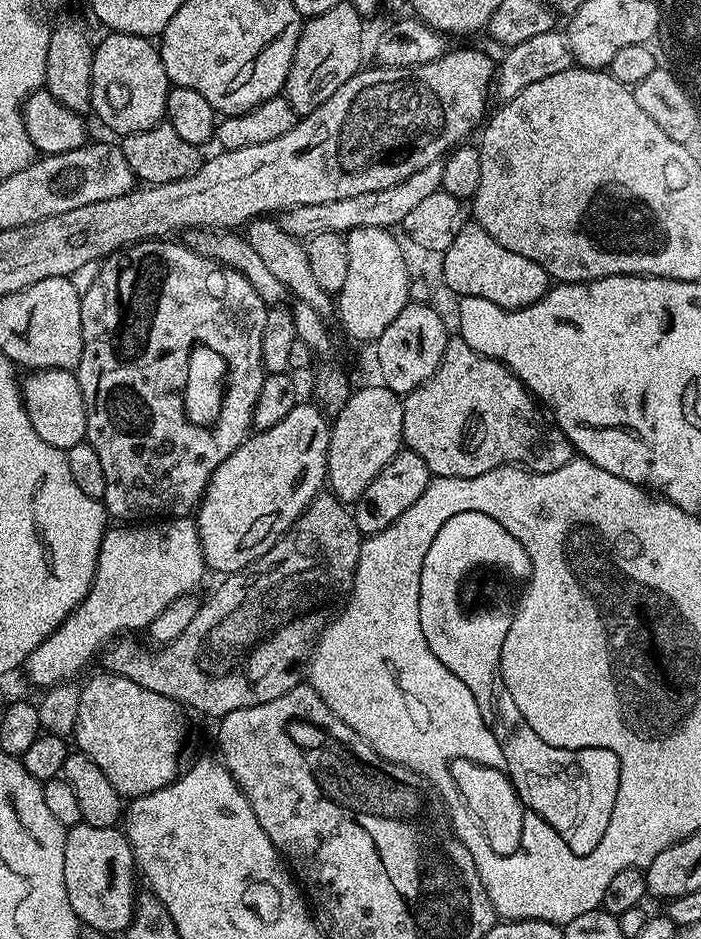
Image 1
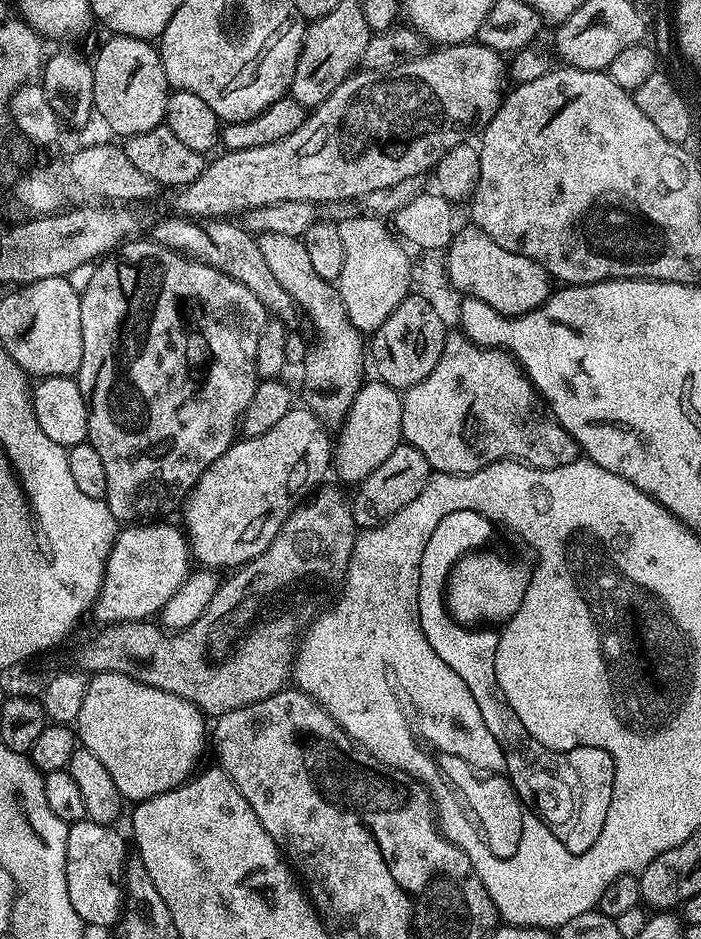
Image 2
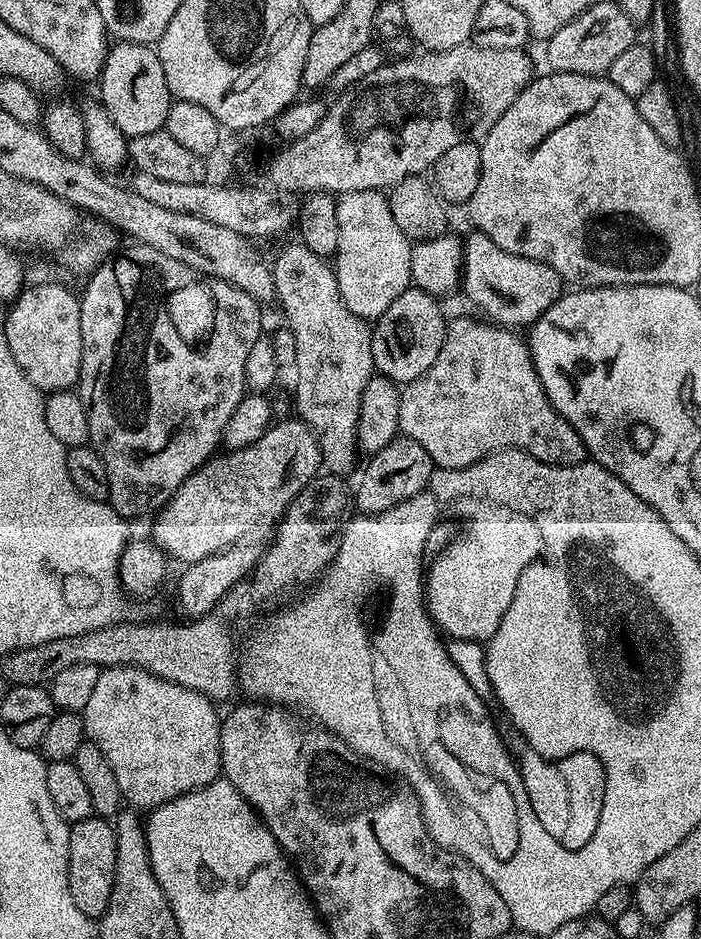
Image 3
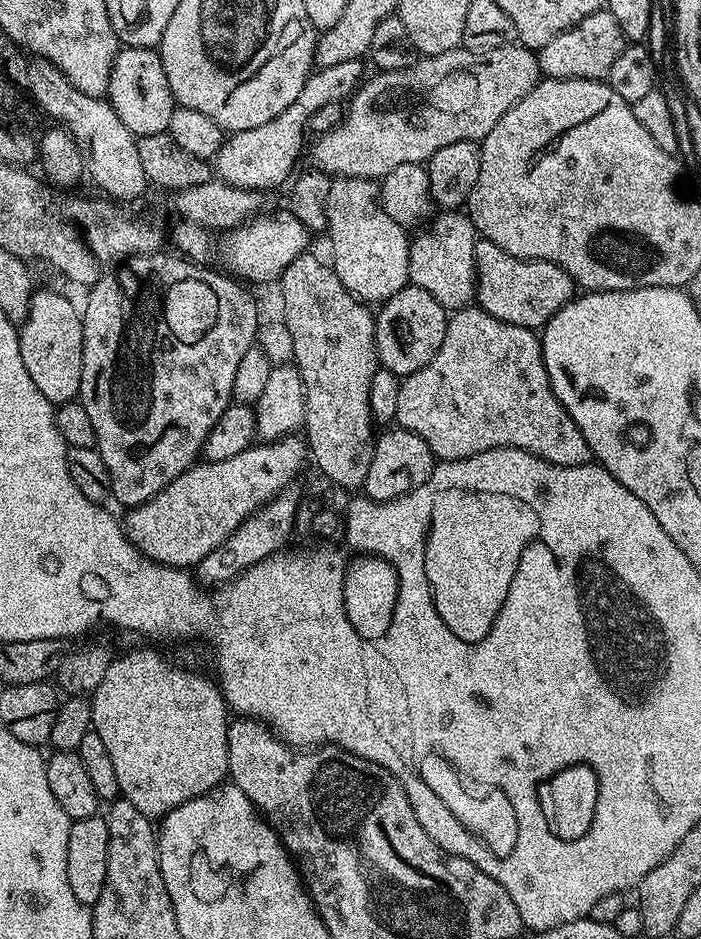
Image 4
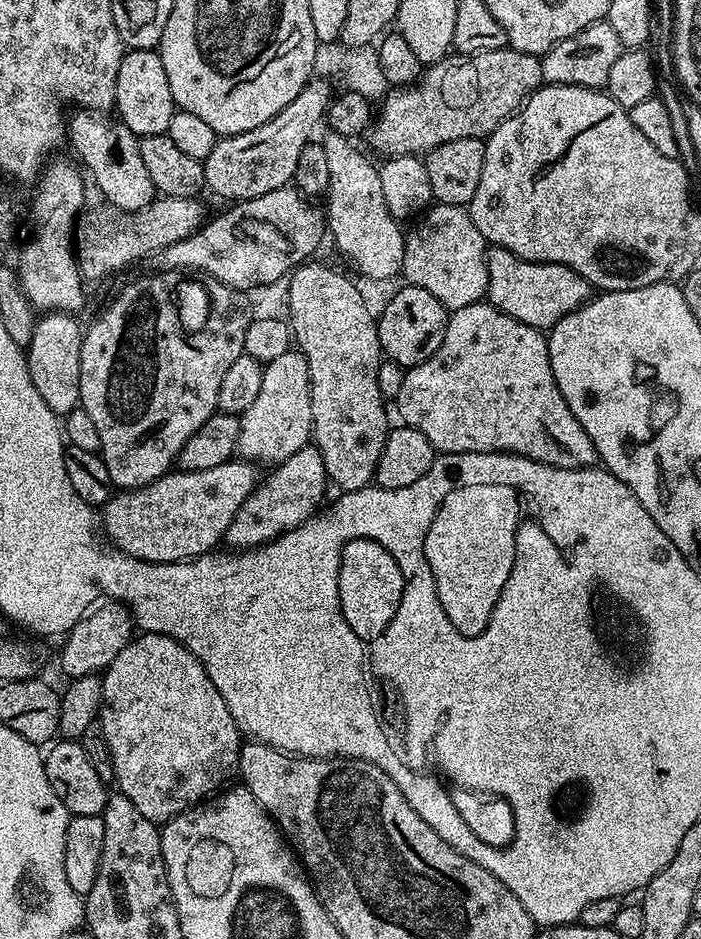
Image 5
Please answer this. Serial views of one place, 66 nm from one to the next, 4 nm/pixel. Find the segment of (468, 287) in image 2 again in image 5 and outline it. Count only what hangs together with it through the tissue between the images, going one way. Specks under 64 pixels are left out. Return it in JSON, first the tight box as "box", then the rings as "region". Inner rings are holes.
{"box":[487,247,590,330],"region":[[[489,247],[488,250],[488,294],[487,303],[499,312],[526,322],[541,330],[550,330],[574,310],[588,303],[590,286],[582,274],[561,264],[539,264],[533,260],[523,260],[510,250]]]}

